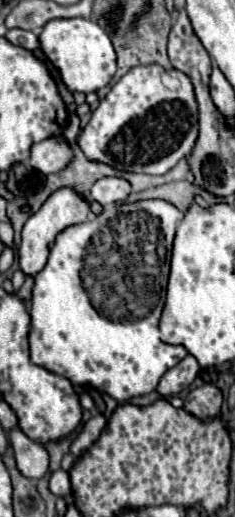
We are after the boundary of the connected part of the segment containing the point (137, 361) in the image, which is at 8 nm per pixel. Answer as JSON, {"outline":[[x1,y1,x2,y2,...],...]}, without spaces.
{"outline":[[161,199,131,203,127,243,131,247,131,261,141,263,127,267,121,291,109,293,105,307,107,317,101,309,93,307,79,275,93,233,109,223,105,215,107,213,59,233,47,265,35,275,29,333,31,361,55,375,67,377,75,385,85,383,117,401,127,401,155,391,163,373,187,355,185,347,165,345,159,339,159,315,165,305,171,245,183,213]]}

